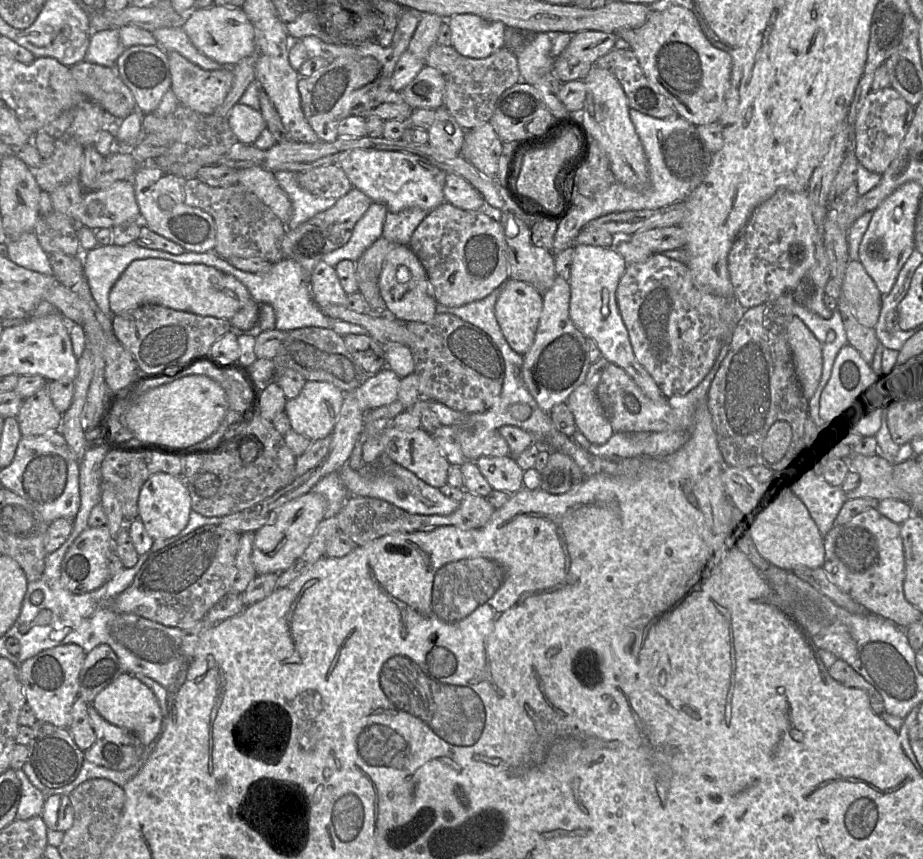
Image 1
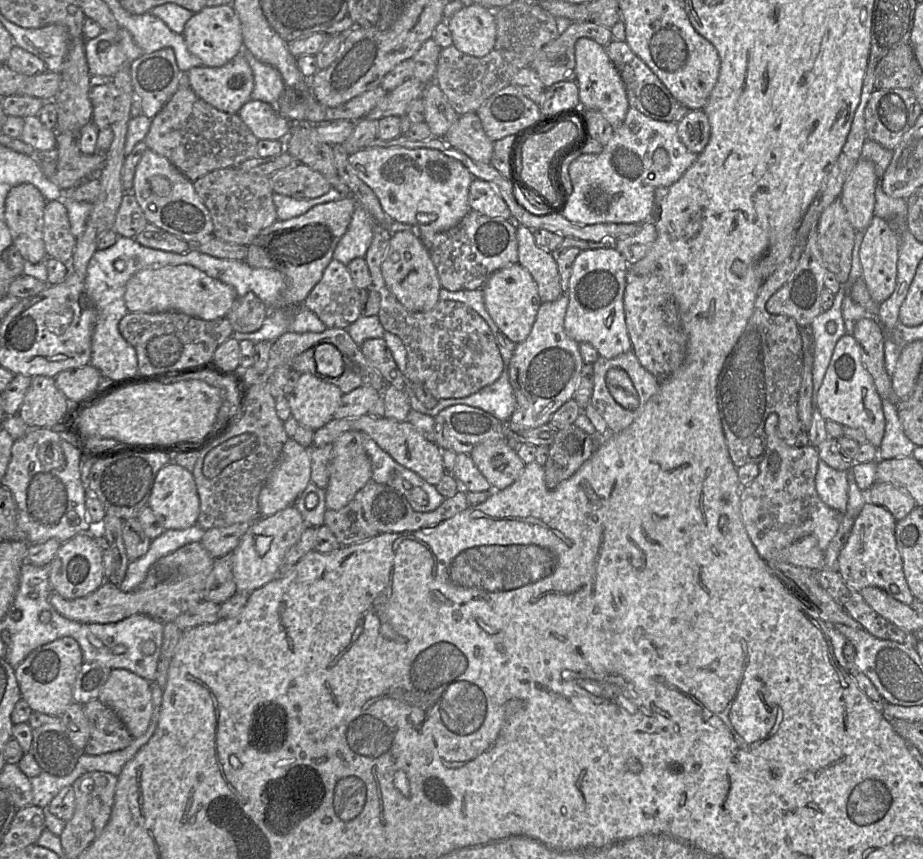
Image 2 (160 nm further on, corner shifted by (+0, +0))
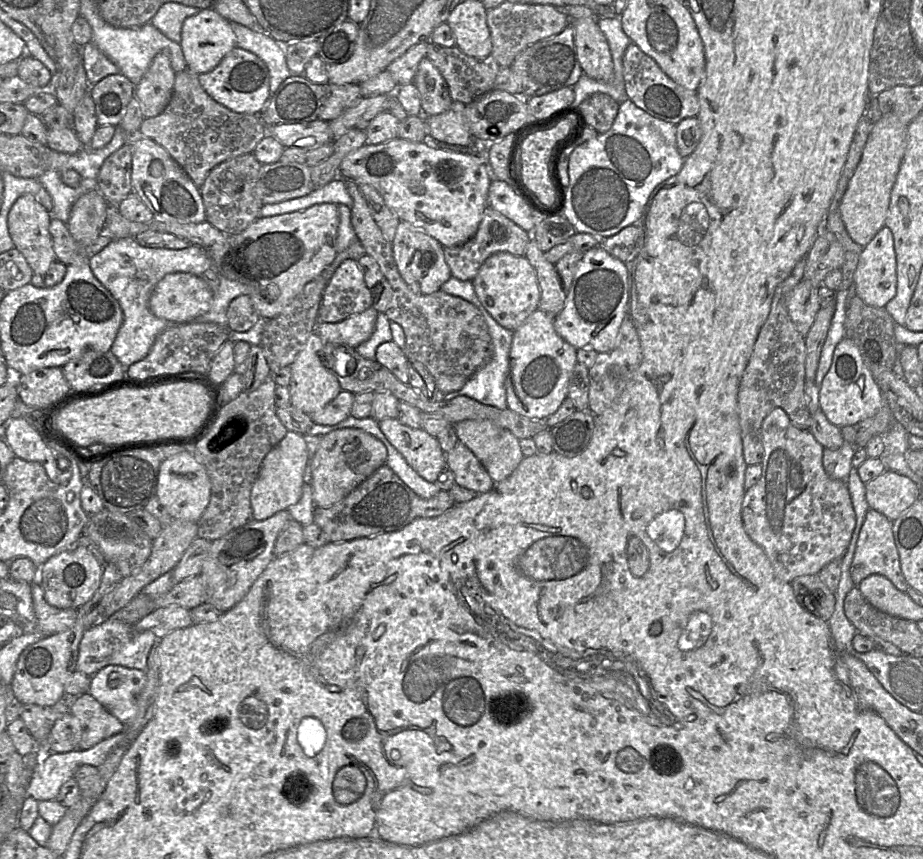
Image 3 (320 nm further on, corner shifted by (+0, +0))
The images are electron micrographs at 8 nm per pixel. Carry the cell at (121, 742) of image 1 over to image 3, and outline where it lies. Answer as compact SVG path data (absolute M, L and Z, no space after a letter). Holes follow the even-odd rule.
M85 693L75 698L70 713L78 719L82 729L78 749L87 750L100 741L123 731L125 725L102 706L93 696Z

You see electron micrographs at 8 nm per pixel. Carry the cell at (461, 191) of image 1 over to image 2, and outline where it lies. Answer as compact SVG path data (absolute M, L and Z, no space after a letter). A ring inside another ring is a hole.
M474 179L469 187L468 202L473 211L477 211L490 218L512 221L508 206L489 182Z

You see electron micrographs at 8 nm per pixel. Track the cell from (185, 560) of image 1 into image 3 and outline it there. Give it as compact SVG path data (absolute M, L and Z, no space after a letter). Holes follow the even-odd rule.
M39 580L31 583L32 601L38 625L44 635L52 635L71 627L77 618L77 609L61 609L50 605Z

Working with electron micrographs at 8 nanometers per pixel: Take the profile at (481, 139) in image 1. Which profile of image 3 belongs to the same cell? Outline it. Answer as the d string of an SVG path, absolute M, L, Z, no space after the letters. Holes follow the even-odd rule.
M453 101L445 112L424 117L429 126L429 135L438 141L468 147L474 142L467 117L466 105Z

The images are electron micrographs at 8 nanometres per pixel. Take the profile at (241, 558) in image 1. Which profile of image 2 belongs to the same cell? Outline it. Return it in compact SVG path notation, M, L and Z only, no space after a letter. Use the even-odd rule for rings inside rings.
M232 554L215 559L204 588L204 601L221 604L236 594L237 588L232 572Z

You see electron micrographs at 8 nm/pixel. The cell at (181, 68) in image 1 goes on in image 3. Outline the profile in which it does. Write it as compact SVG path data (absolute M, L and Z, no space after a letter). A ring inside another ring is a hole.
M239 47L232 49L213 70L198 75L198 79L212 99L237 113L259 115L270 98L266 64L255 54Z

